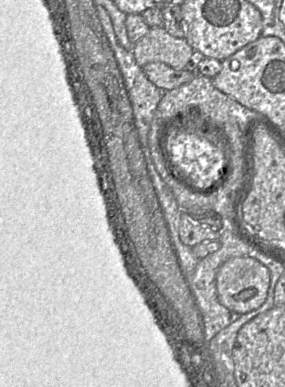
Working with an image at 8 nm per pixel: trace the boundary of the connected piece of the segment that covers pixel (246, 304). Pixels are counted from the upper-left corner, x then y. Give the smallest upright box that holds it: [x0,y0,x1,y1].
[217,256,269,314]

